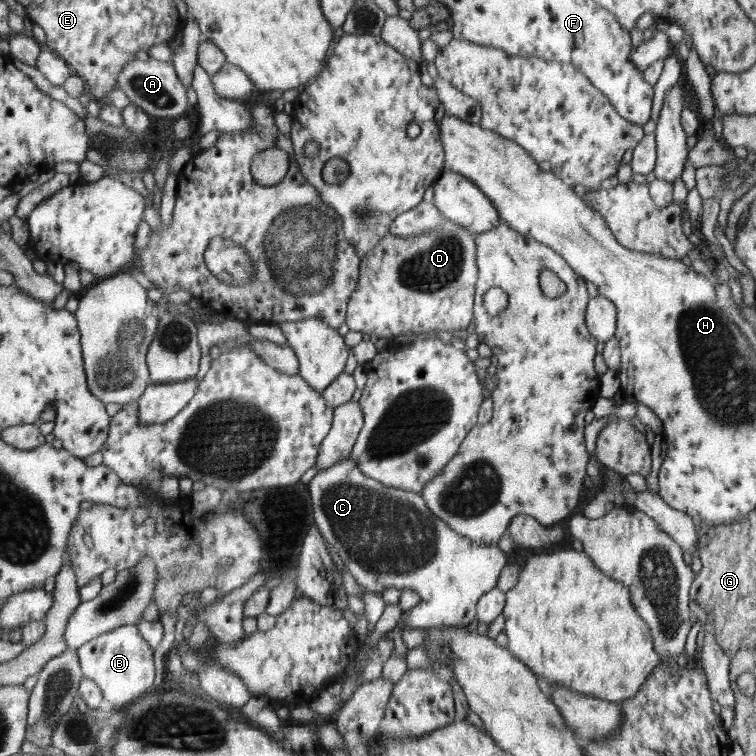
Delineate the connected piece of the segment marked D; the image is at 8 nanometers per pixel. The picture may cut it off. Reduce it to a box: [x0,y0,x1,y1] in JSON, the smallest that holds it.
[346,220,480,339]

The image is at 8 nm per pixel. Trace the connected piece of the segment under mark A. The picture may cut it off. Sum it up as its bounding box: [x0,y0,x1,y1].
[118,58,192,120]

